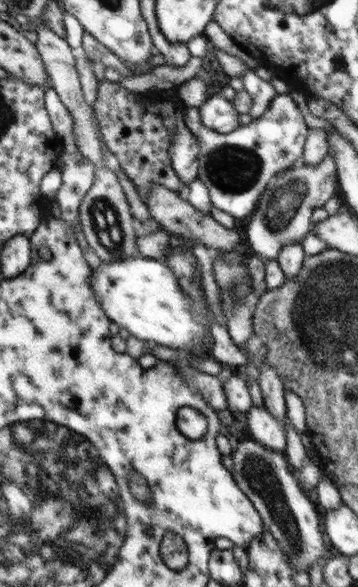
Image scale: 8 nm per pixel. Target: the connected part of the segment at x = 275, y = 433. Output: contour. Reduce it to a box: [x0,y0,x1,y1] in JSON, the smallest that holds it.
[247,405,285,452]

